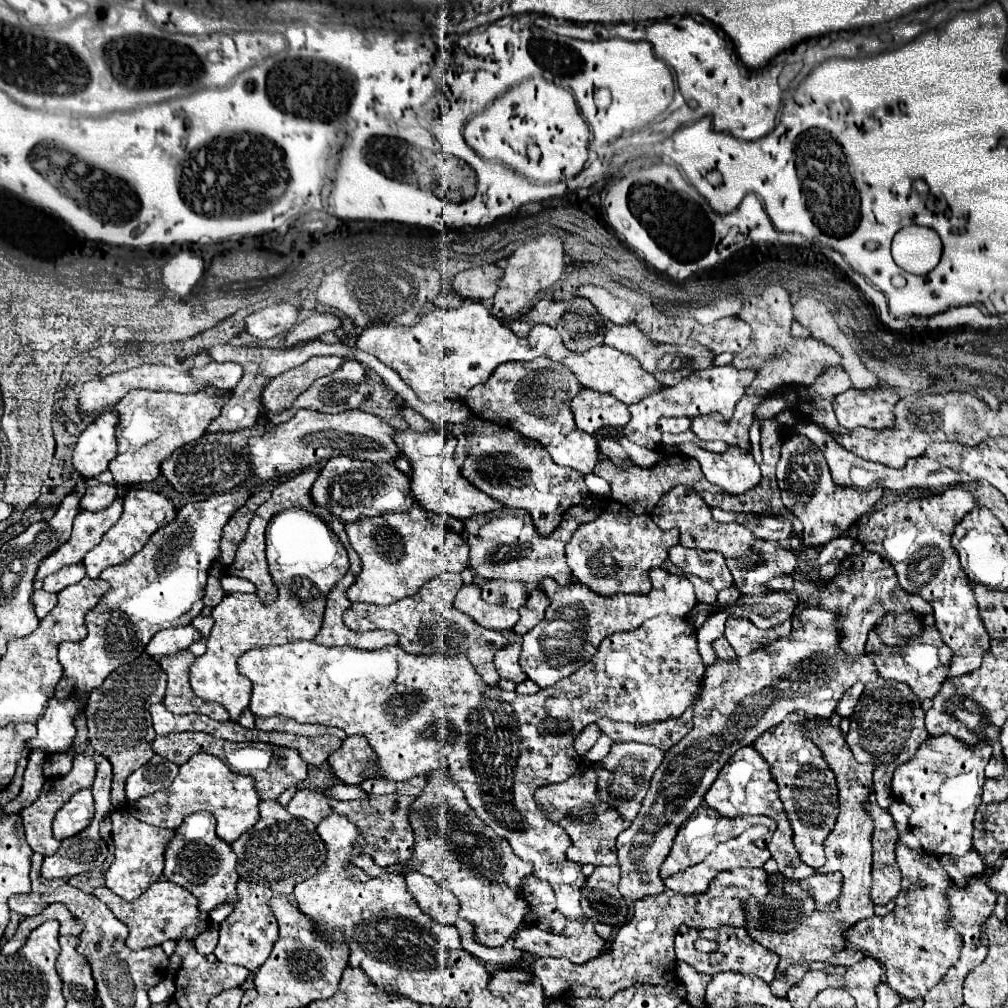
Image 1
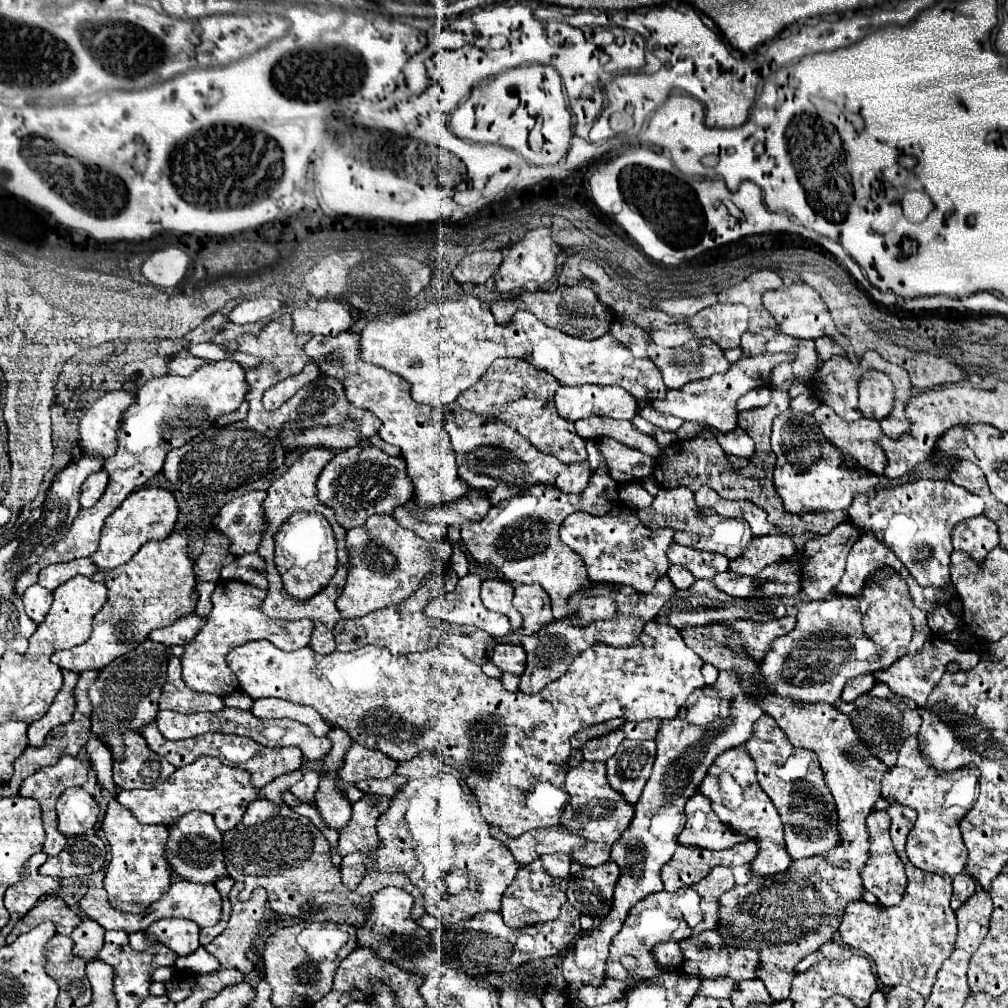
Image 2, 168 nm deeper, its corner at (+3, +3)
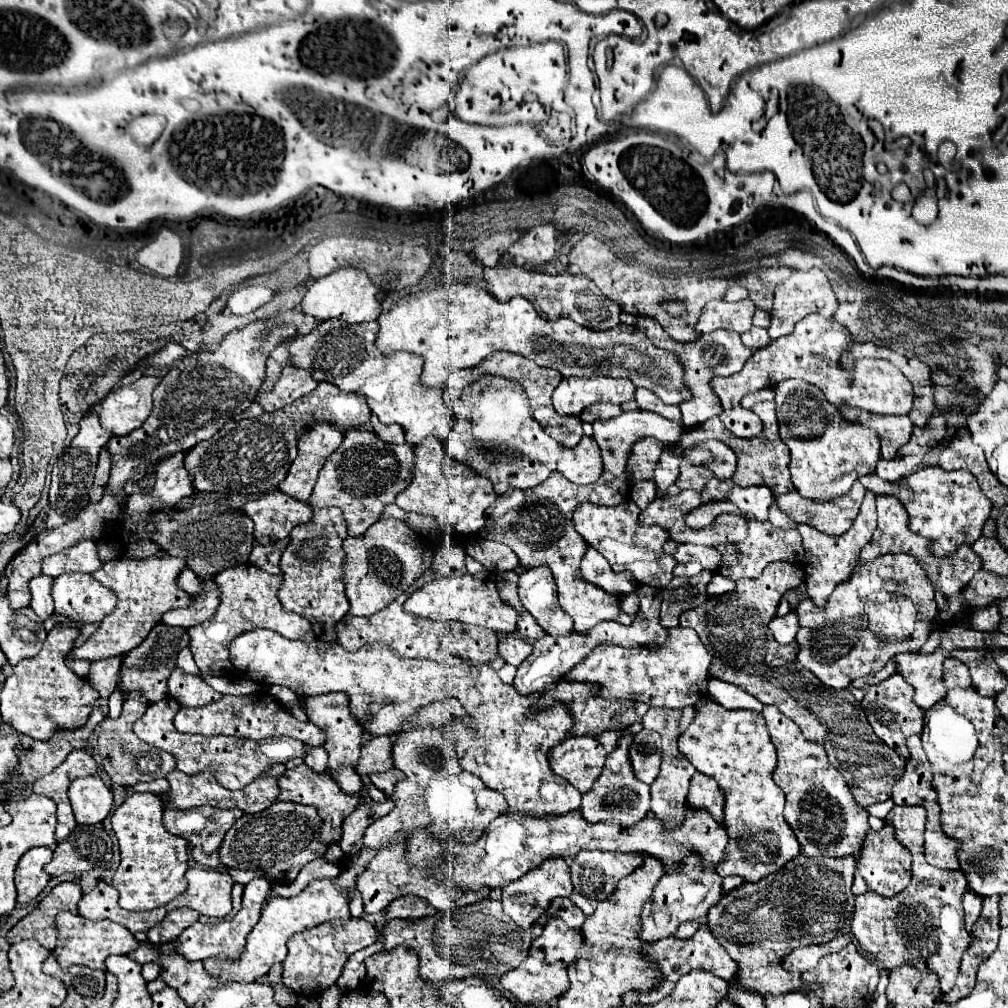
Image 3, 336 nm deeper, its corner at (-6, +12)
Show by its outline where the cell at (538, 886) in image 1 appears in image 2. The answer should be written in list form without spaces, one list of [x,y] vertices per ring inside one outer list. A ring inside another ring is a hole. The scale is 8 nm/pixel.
[[[537,859],[531,865],[525,865],[519,869],[517,877],[503,893],[501,903],[503,903],[501,915],[503,915],[505,923],[509,927],[525,927],[525,925],[535,925],[537,921],[547,923],[547,921],[557,919],[561,905],[567,903],[567,897],[561,889],[561,883],[553,881],[549,875],[545,875],[545,871],[541,869],[541,861]]]

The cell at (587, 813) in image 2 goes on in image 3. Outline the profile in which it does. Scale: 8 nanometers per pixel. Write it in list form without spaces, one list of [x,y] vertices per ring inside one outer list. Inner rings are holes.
[[[622,730],[616,750],[612,754],[608,754],[602,776],[594,782],[594,788],[590,788],[590,792],[586,792],[586,796],[582,796],[580,814],[586,822],[596,824],[596,822],[602,822],[608,818],[616,818],[616,820],[620,820],[620,824],[634,824],[650,812],[650,786],[642,784],[634,776],[634,770],[630,764],[628,748],[632,742],[634,742],[634,734]]]

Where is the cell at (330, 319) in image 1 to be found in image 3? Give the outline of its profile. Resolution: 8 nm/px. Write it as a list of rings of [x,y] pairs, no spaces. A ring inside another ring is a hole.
[[[338,268],[332,274],[316,280],[310,290],[306,292],[302,300],[302,312],[308,316],[314,316],[316,320],[330,320],[330,318],[340,318],[346,320],[348,324],[360,324],[368,320],[376,320],[378,314],[382,312],[380,300],[378,300],[380,290],[374,286],[374,282],[368,278],[368,274],[360,268]]]

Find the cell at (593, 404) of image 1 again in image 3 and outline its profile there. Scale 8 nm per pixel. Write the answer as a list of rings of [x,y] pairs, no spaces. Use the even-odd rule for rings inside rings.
[[[562,378],[552,394],[554,410],[562,416],[578,416],[596,402],[624,404],[634,398],[636,386],[628,378]]]

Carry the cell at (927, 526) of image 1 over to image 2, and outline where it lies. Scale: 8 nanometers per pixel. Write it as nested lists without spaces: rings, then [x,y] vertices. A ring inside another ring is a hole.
[[[921,479],[915,483],[905,483],[899,487],[887,487],[875,493],[857,495],[847,515],[849,521],[857,527],[857,533],[873,533],[879,541],[885,541],[887,547],[901,559],[901,563],[909,569],[911,577],[921,587],[935,587],[949,591],[947,609],[959,617],[959,649],[971,651],[975,645],[975,633],[963,621],[963,603],[949,581],[949,557],[953,553],[951,545],[951,529],[967,519],[983,513],[983,499],[969,493],[967,489],[951,483],[951,481],[933,481]]]

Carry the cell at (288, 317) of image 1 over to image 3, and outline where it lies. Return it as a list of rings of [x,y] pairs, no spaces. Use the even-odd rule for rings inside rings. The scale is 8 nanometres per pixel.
[[[240,286],[228,296],[226,308],[232,314],[248,314],[248,312],[260,308],[262,304],[270,302],[272,296],[274,296],[274,292],[266,286]]]

